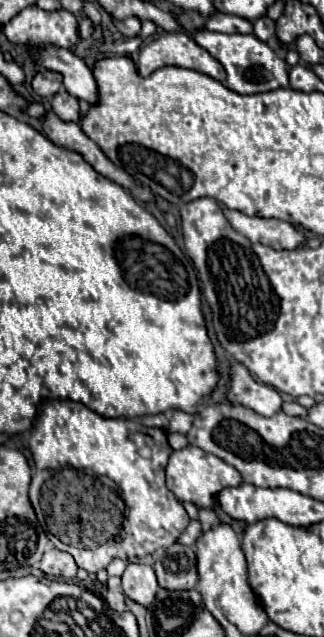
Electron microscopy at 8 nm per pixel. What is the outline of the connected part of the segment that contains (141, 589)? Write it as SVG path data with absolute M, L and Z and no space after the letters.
M128 563L126 571L122 573L122 591L132 601L148 607L154 601L158 581L154 575L154 569L150 565L140 563Z

